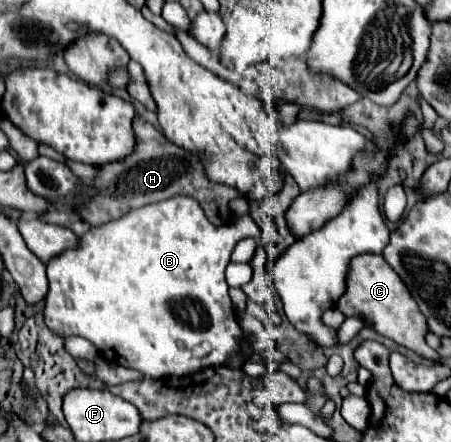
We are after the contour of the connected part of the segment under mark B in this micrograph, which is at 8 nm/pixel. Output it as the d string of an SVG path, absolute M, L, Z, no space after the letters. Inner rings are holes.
M173 197L173 199L165 199L161 203L151 203L151 205L139 207L137 211L129 211L129 215L123 215L121 219L115 219L109 223L103 223L103 227L91 227L85 235L79 237L77 247L53 257L47 263L49 293L45 297L45 309L43 309L45 325L63 339L67 339L71 335L87 337L91 343L97 345L97 349L103 353L103 357L109 359L111 363L117 363L123 367L133 367L133 369L137 369L153 379L185 377L185 375L195 373L199 369L205 369L209 365L223 365L233 353L239 351L239 341L241 341L241 327L237 325L237 317L235 317L235 309L233 309L233 303L229 299L229 293L225 293L225 289L229 289L225 283L225 267L229 265L229 255L239 239L243 239L243 237L257 239L259 235L261 235L261 229L253 221L251 215L245 214L236 217L233 223L217 227L217 225L209 223L209 219L205 219L205 211L201 211L201 205L197 203L197 199L189 199L189 197ZM203 345L207 345L207 353L201 351Z

